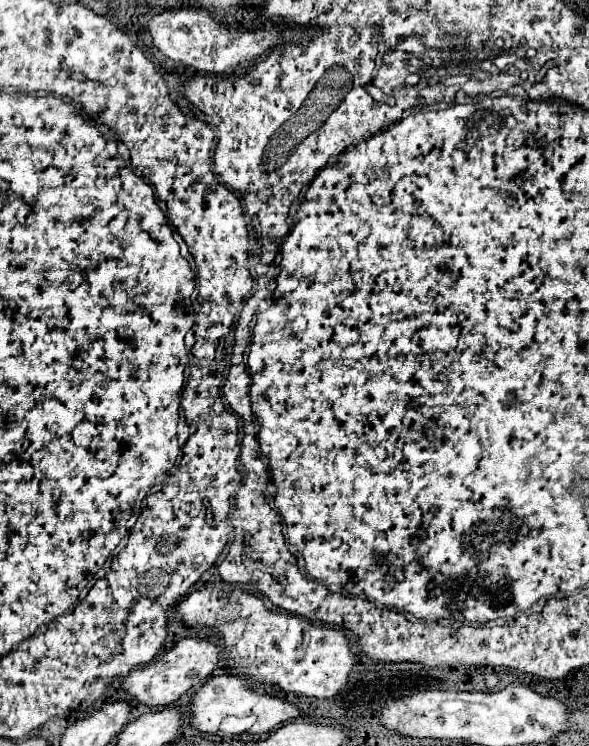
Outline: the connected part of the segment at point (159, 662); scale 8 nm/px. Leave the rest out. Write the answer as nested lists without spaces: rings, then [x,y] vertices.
[[[189,636],[189,638],[179,640],[171,650],[167,650],[161,658],[153,660],[145,668],[131,672],[123,680],[121,688],[133,694],[141,704],[169,706],[177,702],[189,688],[195,688],[207,682],[217,670],[219,658],[221,658],[221,648],[209,636]]]

